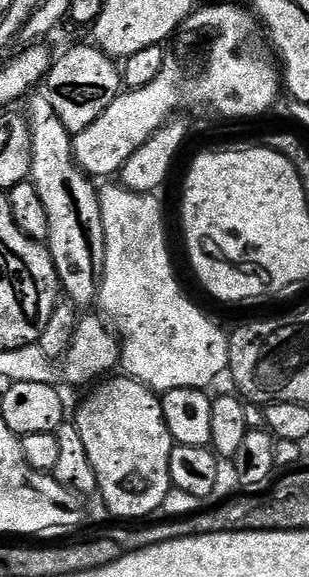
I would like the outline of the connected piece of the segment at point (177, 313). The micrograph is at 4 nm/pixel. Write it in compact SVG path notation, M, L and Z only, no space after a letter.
M120 185L114 187L101 187L99 191L99 209L103 217L103 237L105 238L105 268L103 269L103 281L101 282L101 293L99 296L100 314L111 324L112 330L120 336L121 357L119 367L126 376L137 379L143 386L149 387L156 393L174 391L175 389L187 389L195 387L198 389L208 388L208 383L213 383L222 374L226 374L229 366L229 335L221 332L191 300L185 296L179 280L173 276L173 259L169 256L169 239L165 236L165 211L161 208L158 196L144 191L128 191Z

